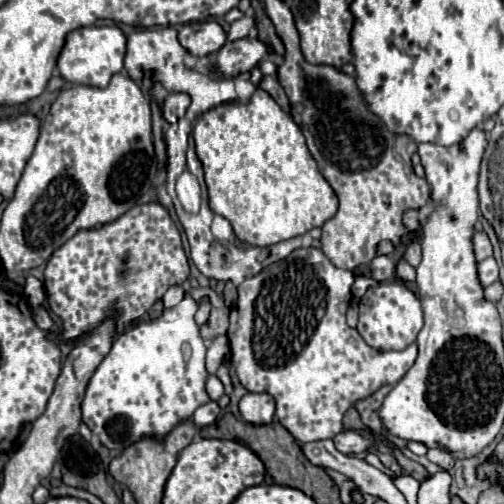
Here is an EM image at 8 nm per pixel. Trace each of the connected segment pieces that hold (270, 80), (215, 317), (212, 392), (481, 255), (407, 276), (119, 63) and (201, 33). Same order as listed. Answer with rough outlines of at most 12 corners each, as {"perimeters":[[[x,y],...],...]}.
{"perimeters":[[[264,76],[258,88],[266,90],[282,110],[290,112],[288,98],[274,76]],[[212,308],[200,328],[202,338],[214,340],[228,330],[228,308]],[[208,376],[206,392],[210,398],[220,398],[224,386],[216,376]],[[476,232],[474,252],[478,262],[492,256],[492,244],[484,232]],[[404,258],[396,264],[396,276],[404,282],[416,280],[416,268]],[[86,26],[66,36],[62,78],[104,88],[122,72],[126,36]],[[214,20],[190,22],[178,42],[194,56],[208,56],[226,44]]]}

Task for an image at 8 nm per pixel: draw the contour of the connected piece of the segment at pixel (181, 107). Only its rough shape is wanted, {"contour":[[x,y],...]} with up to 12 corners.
{"contour":[[168,94],[162,116],[174,124],[186,114],[188,94]]}

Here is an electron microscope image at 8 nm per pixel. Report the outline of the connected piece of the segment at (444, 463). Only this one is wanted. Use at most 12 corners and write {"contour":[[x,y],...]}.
{"contour":[[428,450],[426,456],[444,470],[454,466],[448,450]]}

